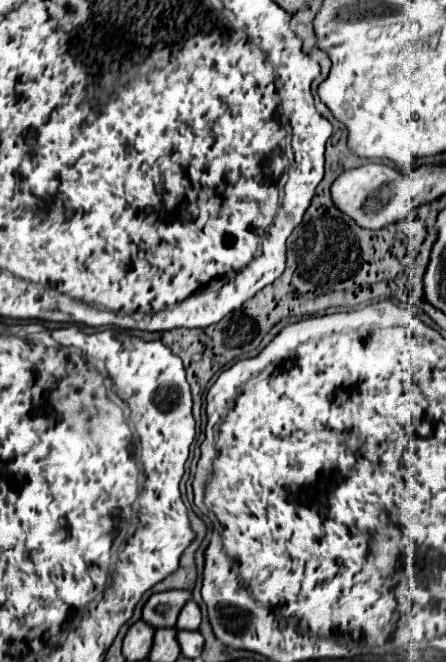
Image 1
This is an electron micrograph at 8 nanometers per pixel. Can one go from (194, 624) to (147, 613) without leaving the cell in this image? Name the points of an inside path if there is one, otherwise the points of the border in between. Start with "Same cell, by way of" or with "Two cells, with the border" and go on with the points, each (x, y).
Two cells, with the border (176, 627), (178, 618), (180, 617), (181, 609), (184, 608), (184, 606), (192, 599)

